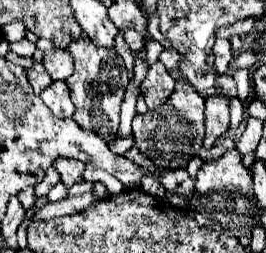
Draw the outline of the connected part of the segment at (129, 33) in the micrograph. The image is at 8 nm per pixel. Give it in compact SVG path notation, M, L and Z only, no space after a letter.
M133 29L123 31L123 39L127 41L127 45L129 45L133 51L141 51L141 49L143 49L143 45L145 45L143 35L141 35L141 33L137 33L137 31Z

